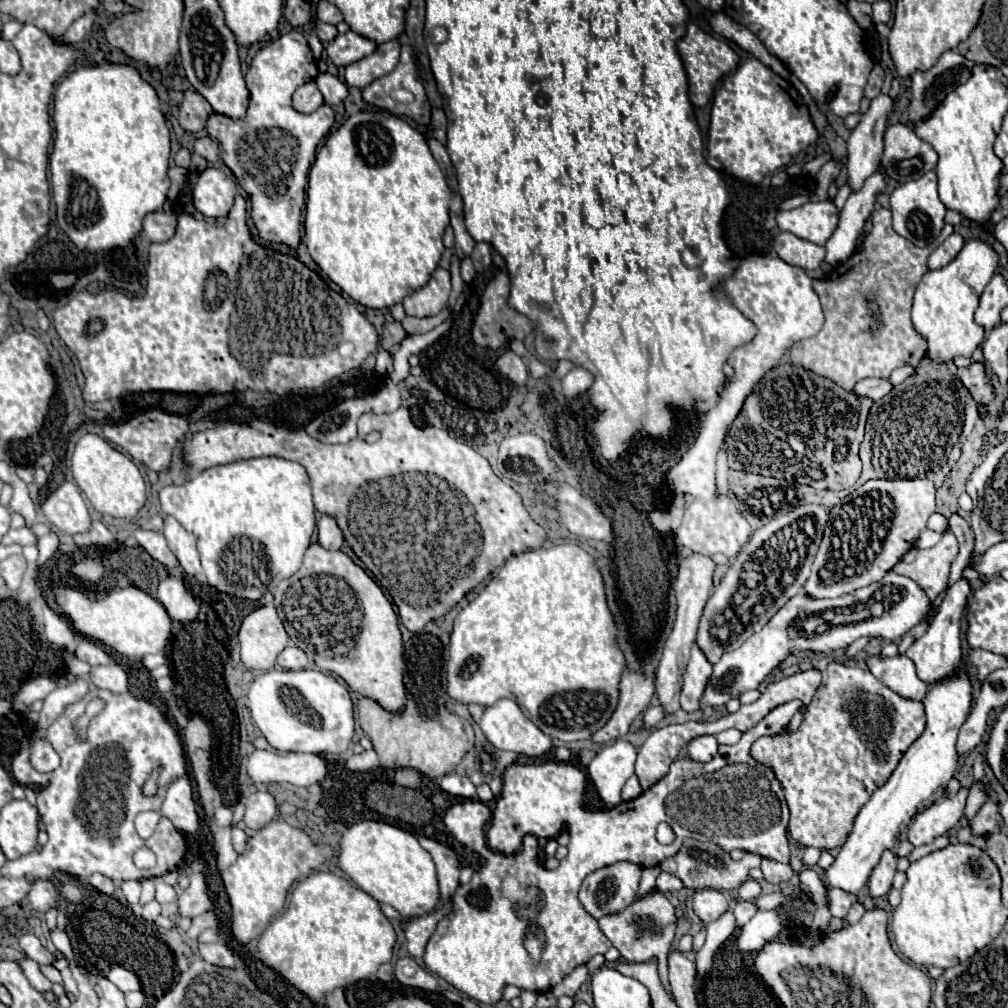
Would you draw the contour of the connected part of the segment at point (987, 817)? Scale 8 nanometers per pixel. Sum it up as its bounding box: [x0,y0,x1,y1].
[970,800,998,836]

